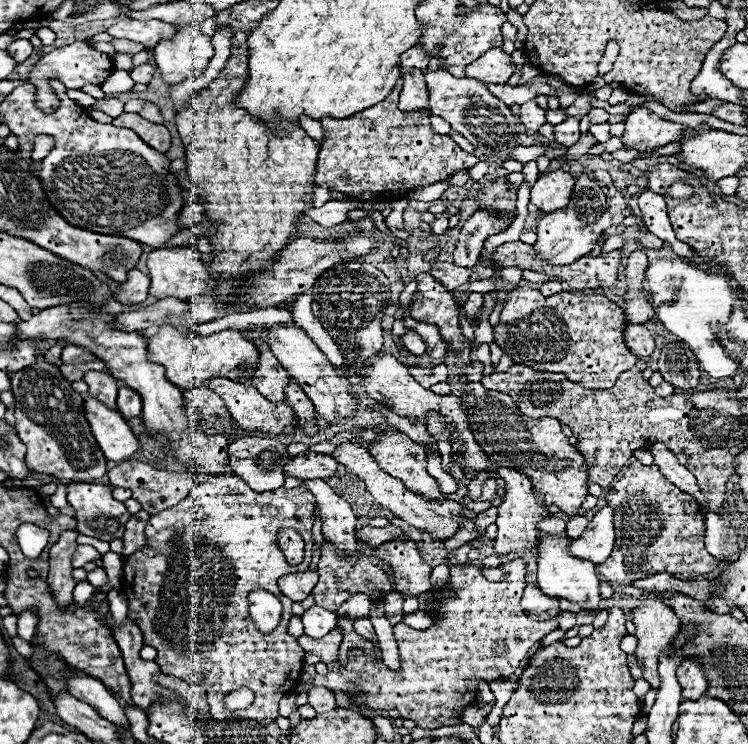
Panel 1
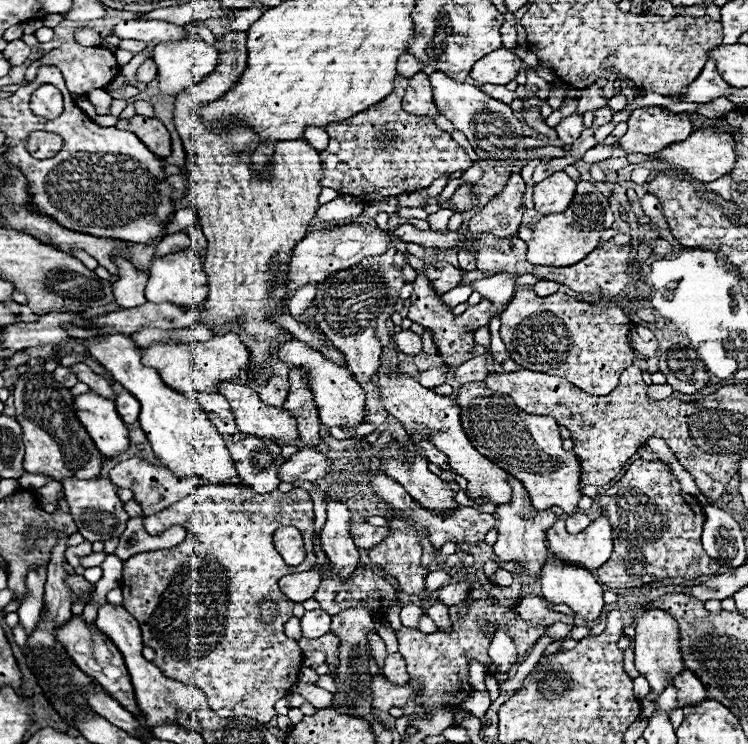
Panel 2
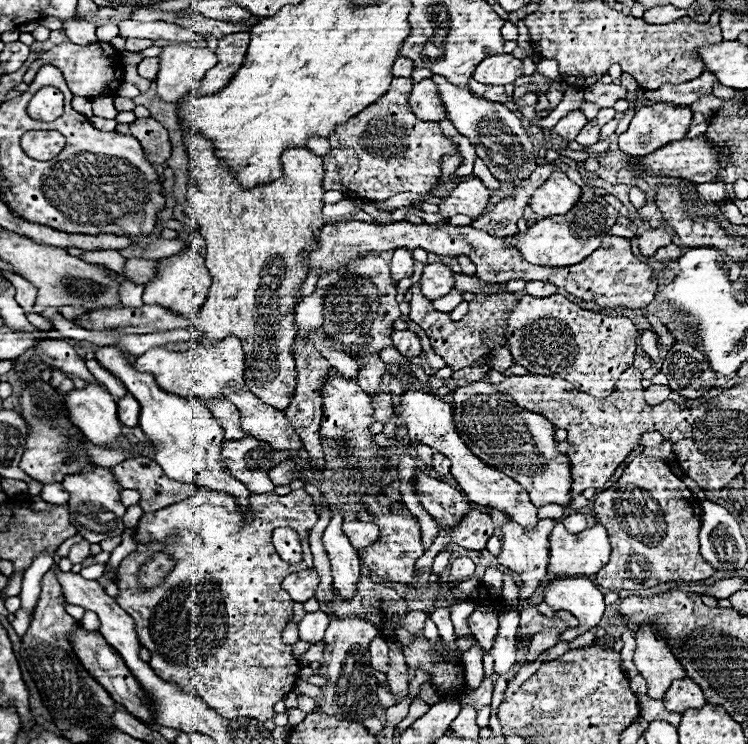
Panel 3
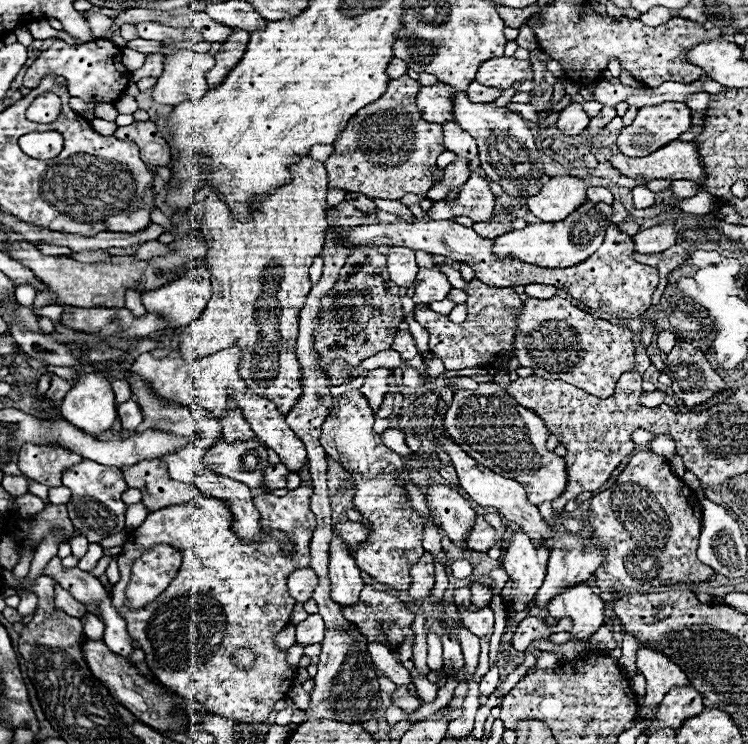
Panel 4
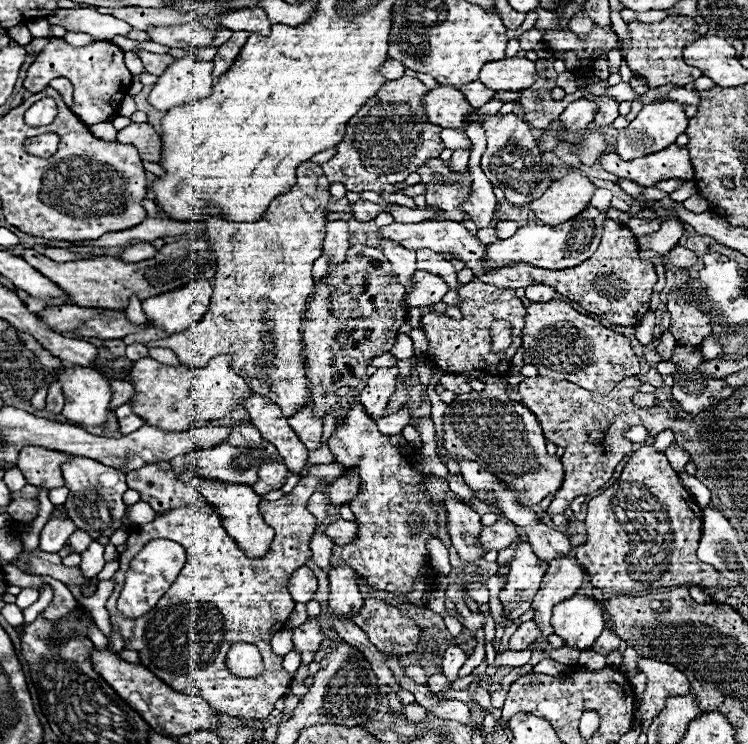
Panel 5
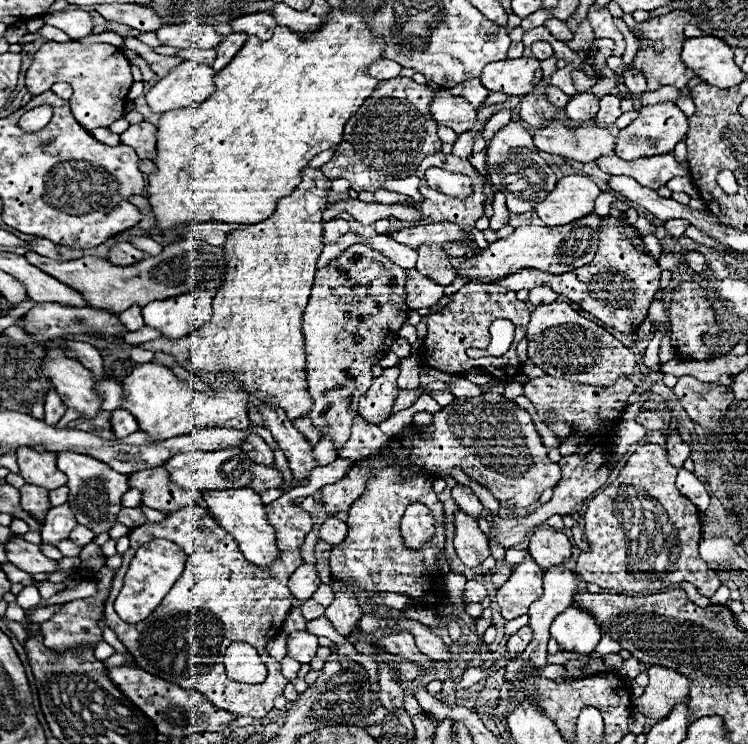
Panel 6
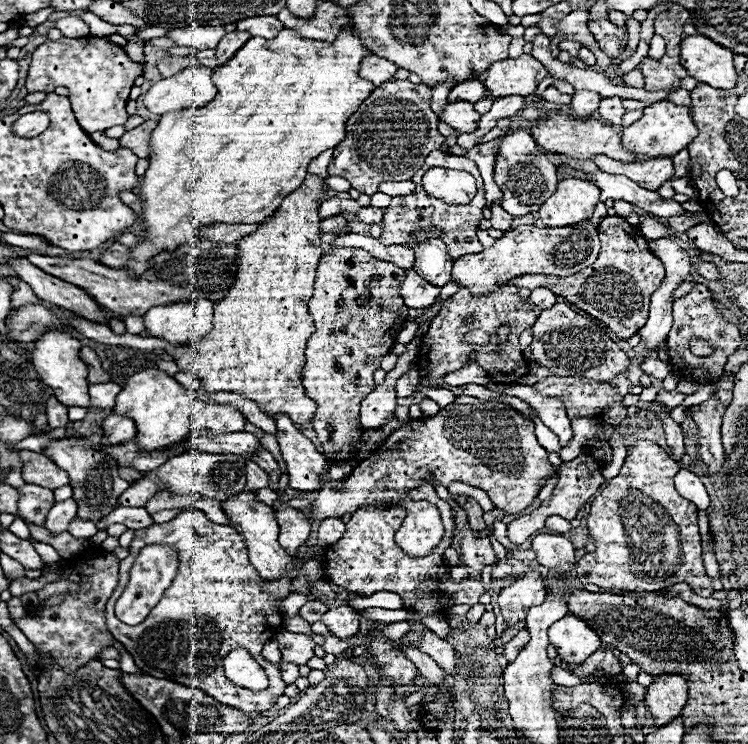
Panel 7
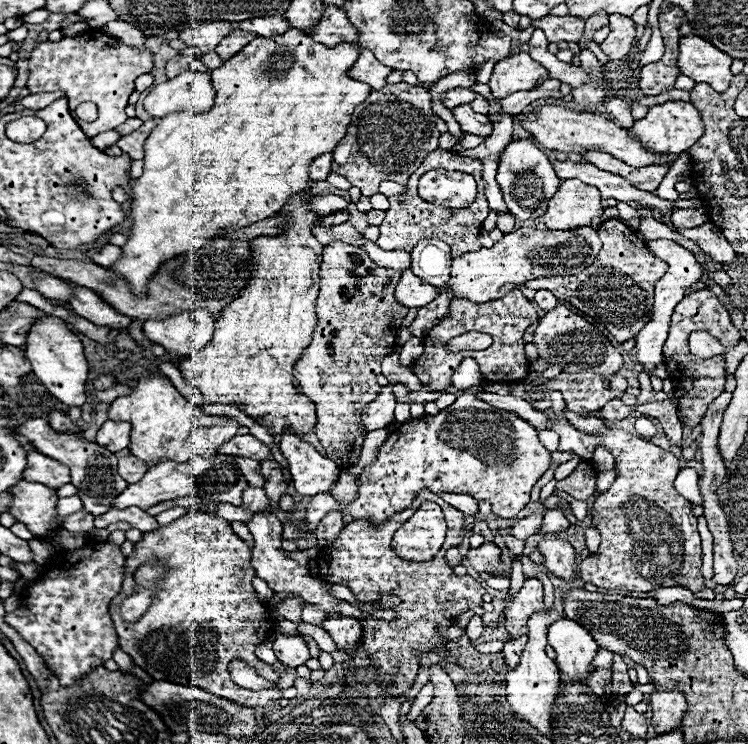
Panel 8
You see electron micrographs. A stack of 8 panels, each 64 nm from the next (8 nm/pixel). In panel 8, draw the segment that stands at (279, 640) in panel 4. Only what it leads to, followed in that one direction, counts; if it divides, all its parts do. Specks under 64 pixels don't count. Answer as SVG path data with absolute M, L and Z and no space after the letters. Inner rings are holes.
M264 640L258 648L256 648L256 656L266 662L266 664L274 664L276 662L276 656L274 656L274 650L272 650L272 642Z

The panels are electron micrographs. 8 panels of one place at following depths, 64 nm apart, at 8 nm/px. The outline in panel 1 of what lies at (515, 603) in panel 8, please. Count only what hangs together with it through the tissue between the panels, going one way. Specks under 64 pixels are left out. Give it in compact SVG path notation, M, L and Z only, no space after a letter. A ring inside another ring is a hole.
M498 466L498 474L506 480L506 498L498 506L498 520L496 520L498 536L494 540L494 552L498 556L508 556L508 554L526 554L530 550L538 550L540 544L538 522L550 518L552 514L538 504L538 496L534 494L532 484L524 474L520 474L514 468L502 468L502 466Z

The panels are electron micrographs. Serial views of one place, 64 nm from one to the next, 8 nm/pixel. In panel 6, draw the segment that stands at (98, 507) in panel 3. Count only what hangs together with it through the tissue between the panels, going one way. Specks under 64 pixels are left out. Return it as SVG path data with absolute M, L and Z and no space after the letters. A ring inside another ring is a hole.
M56 452L56 454L58 454L58 468L68 476L68 484L66 484L70 488L68 502L76 514L78 524L88 526L90 530L94 530L94 534L108 532L114 524L110 520L114 520L114 516L122 508L120 498L128 490L128 478L92 456L78 452ZM100 506L108 506L108 508L100 508Z

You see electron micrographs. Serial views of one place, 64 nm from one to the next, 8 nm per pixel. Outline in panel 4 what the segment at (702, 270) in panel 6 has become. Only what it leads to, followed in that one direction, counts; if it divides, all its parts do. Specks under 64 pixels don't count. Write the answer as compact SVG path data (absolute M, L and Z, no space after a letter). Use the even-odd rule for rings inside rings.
M676 244L676 246L672 246L670 250L662 252L662 254L636 254L636 260L658 268L662 274L668 274L668 272L672 272L674 268L678 268L678 266L684 264L686 254L688 254L688 252L686 252L680 244Z

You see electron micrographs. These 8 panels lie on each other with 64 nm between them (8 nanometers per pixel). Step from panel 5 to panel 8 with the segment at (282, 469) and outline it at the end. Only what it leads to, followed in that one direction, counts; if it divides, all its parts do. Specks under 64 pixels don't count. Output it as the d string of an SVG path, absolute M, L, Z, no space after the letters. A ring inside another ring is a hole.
M234 456L234 462L242 470L242 474L248 480L250 486L254 486L254 488L262 488L264 486L264 476L262 476L260 464L256 460L250 460L250 458L244 458L244 456Z

